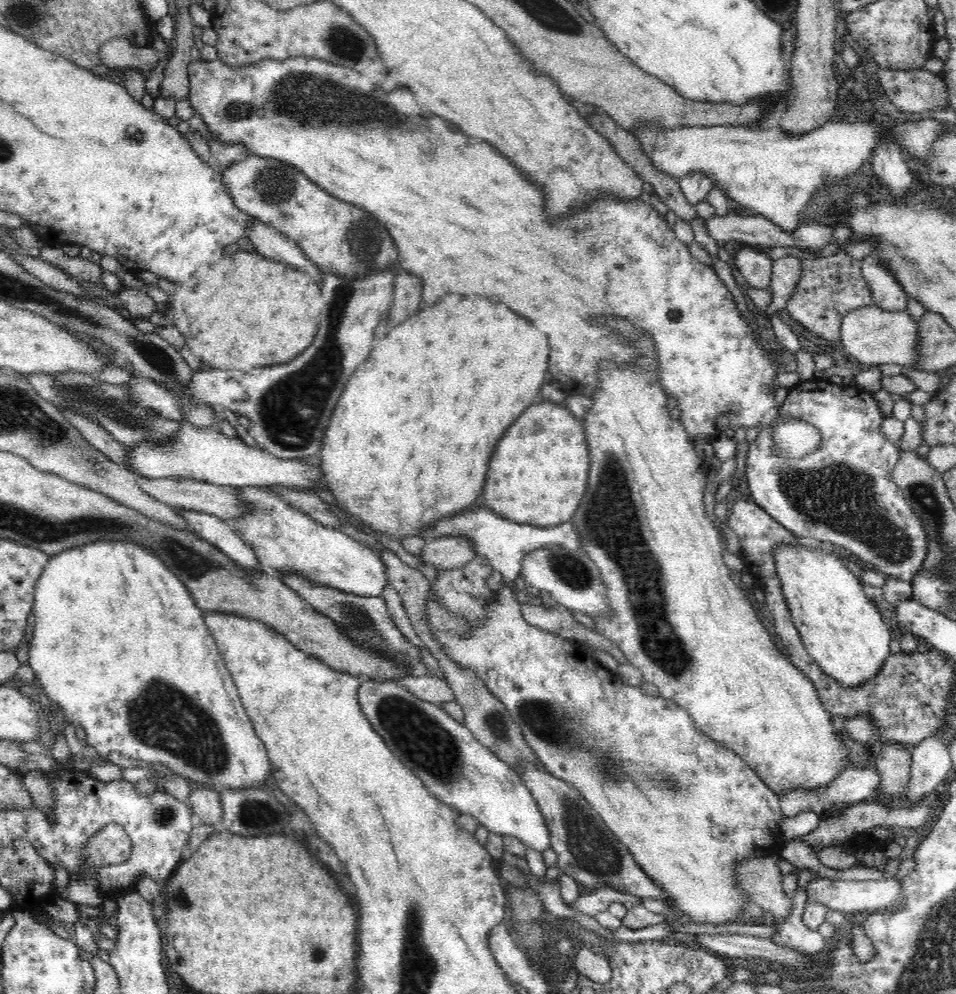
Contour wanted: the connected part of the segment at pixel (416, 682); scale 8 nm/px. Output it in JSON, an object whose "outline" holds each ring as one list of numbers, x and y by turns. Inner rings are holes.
{"outline":[[410,676,402,677,401,679,386,680,394,682,402,688,406,688,416,698,440,704,450,701,456,701,452,689,449,684,442,678,434,678,432,676]]}

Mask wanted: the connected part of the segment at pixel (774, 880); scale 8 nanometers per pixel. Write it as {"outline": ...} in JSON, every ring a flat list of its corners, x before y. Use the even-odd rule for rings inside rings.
{"outline":[[780,854,741,861,737,865,738,887,751,896,751,902,774,916,773,922,788,918,793,910,793,898,784,889,779,868]]}

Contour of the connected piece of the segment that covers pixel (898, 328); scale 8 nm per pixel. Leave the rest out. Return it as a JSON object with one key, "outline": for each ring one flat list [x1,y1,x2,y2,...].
{"outline":[[874,302,867,307,856,308,842,318,839,340,846,357,862,368,883,364,914,367,919,362,918,321,907,309,890,312]]}

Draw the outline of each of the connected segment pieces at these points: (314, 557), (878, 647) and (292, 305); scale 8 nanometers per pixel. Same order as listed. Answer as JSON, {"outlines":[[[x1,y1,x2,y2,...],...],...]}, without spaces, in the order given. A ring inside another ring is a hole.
{"outlines":[[[244,487,238,490,240,501,246,503,246,512,240,518,232,518,229,523,244,544,254,549,262,568,275,575,280,571,294,571,318,585,353,595,382,596,390,577,375,550,358,543,338,528,318,524,306,512,265,488]],[[804,542,792,545,778,543,773,546,774,560,778,578,786,597,792,621,800,631,800,639,808,654,830,675,844,687,857,687,874,678,884,660,890,656,891,632,882,621,880,607,872,603,863,589,863,582,854,569,844,564,844,560,834,553,823,552,815,543]],[[240,250,211,265,196,268,190,280,176,286,171,304,173,325,185,338,185,344,195,357,198,356,206,366,252,372,254,368,286,364,288,360,299,358,318,332,325,301,321,287,314,285,313,278,307,272,265,258,257,251]]]}

